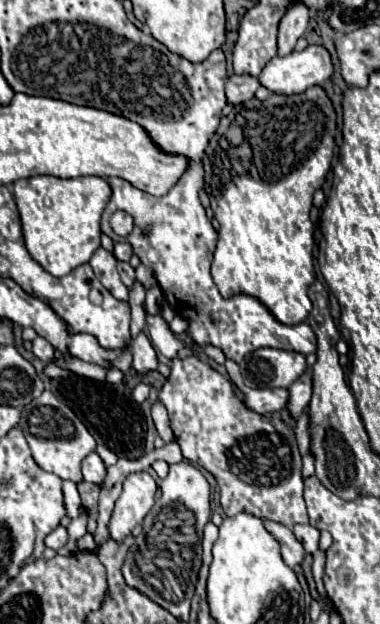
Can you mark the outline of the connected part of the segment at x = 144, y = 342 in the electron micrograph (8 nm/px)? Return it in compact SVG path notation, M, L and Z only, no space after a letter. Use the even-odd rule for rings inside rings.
M144 332L138 334L138 338L132 344L132 354L134 354L134 372L136 376L146 376L152 370L158 370L164 377L170 375L170 368L167 364L160 364L156 350L152 346L152 342L148 340L148 336Z

